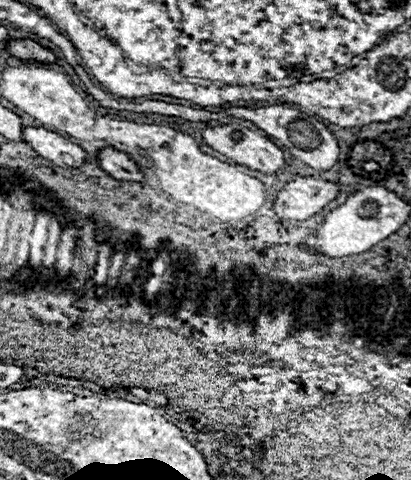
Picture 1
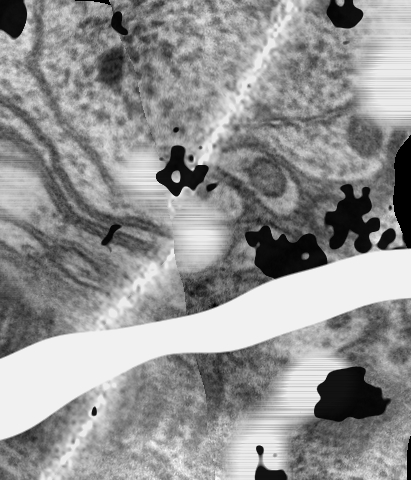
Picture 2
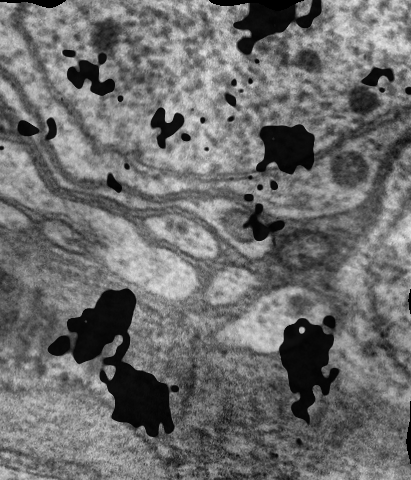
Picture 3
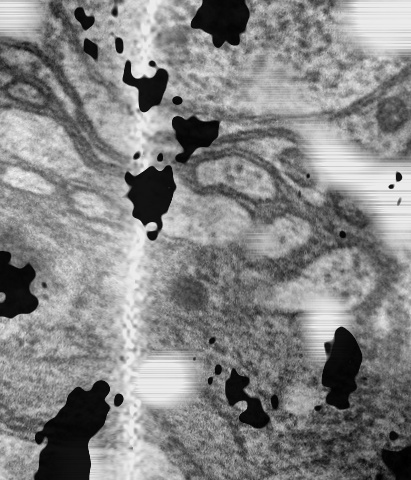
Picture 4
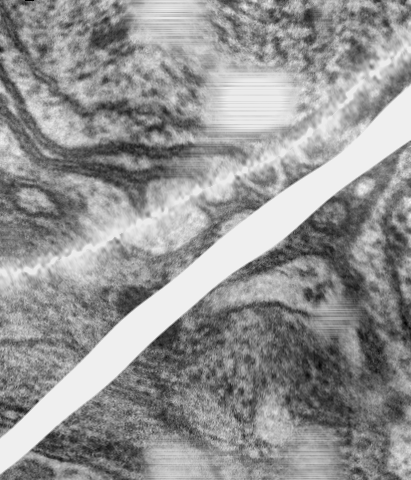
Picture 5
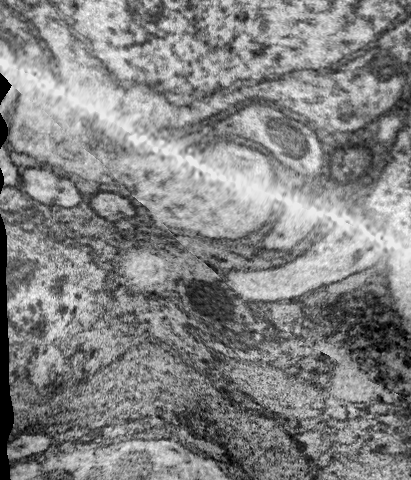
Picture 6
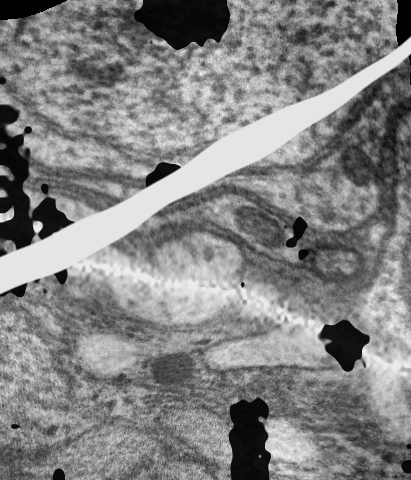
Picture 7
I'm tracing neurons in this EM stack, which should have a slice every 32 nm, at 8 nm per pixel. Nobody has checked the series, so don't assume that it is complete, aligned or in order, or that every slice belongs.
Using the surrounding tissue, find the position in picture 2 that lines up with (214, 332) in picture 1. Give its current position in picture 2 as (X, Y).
(181, 466)

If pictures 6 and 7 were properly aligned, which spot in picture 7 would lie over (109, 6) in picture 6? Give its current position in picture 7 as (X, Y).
(51, 67)

